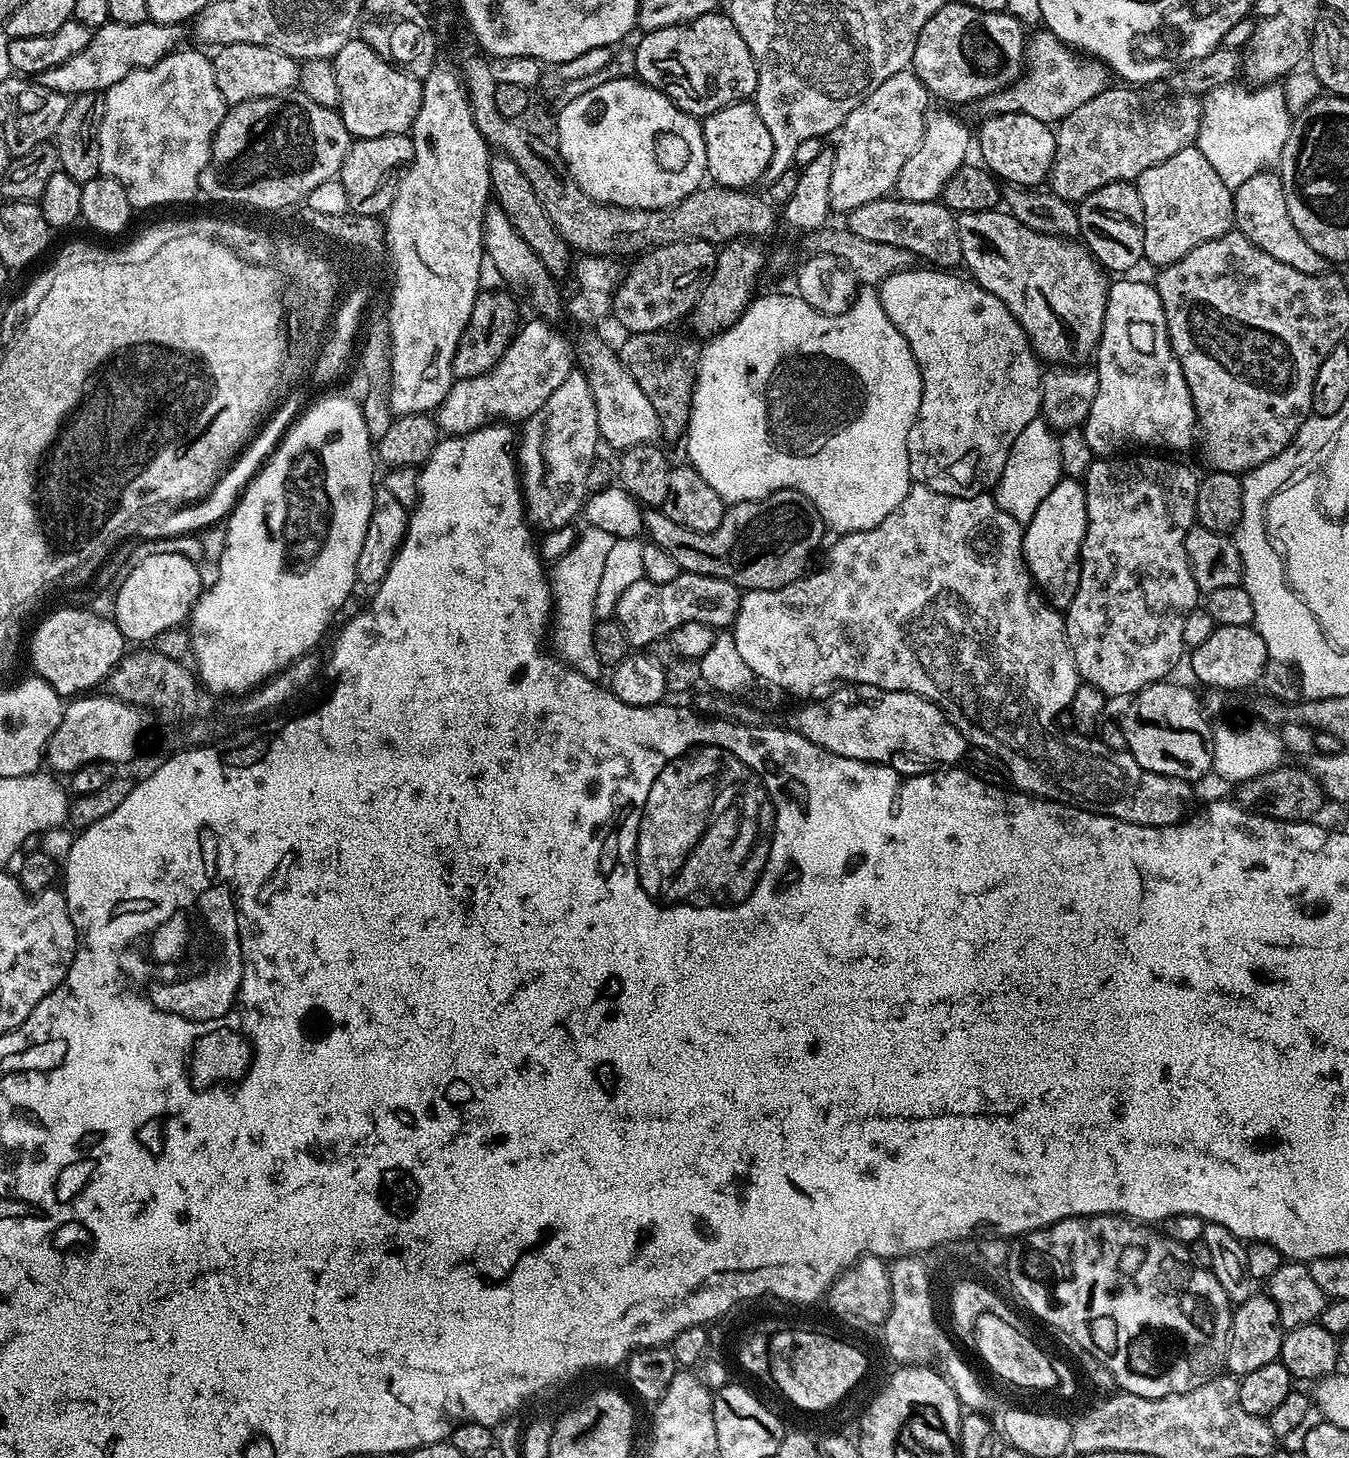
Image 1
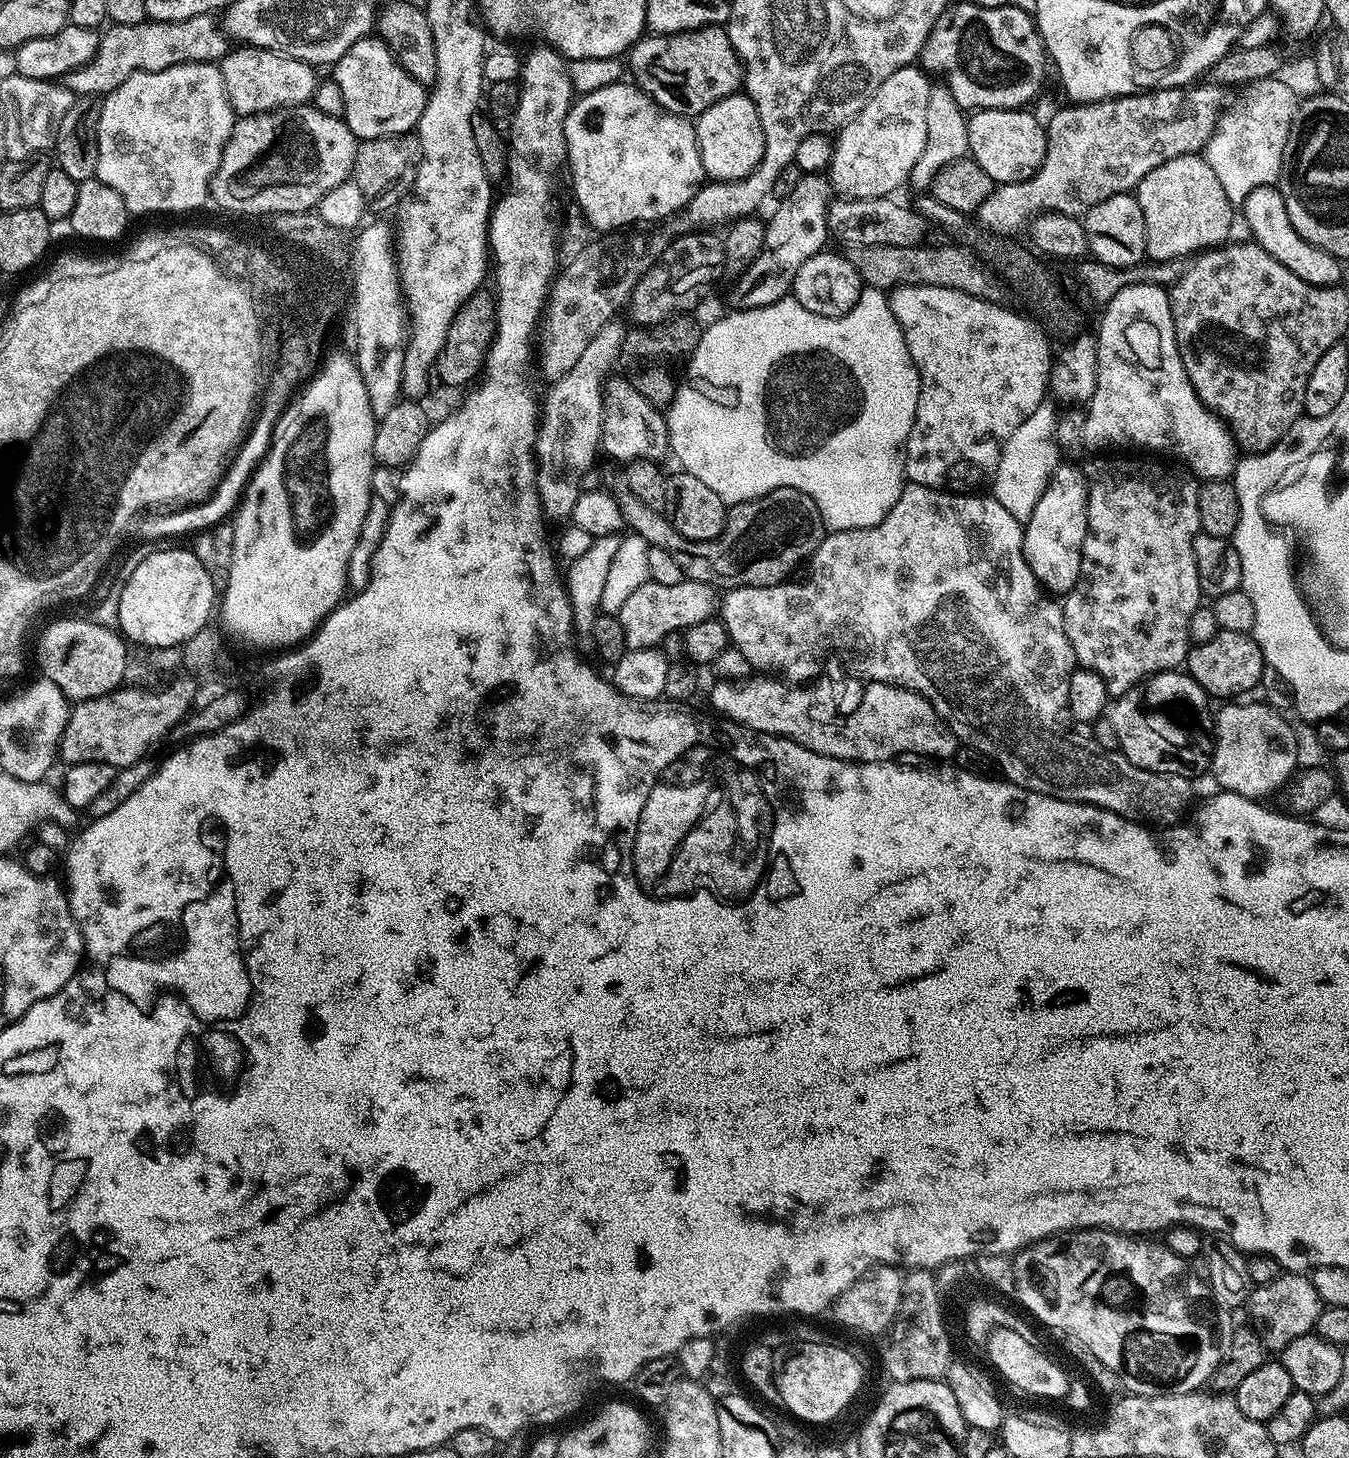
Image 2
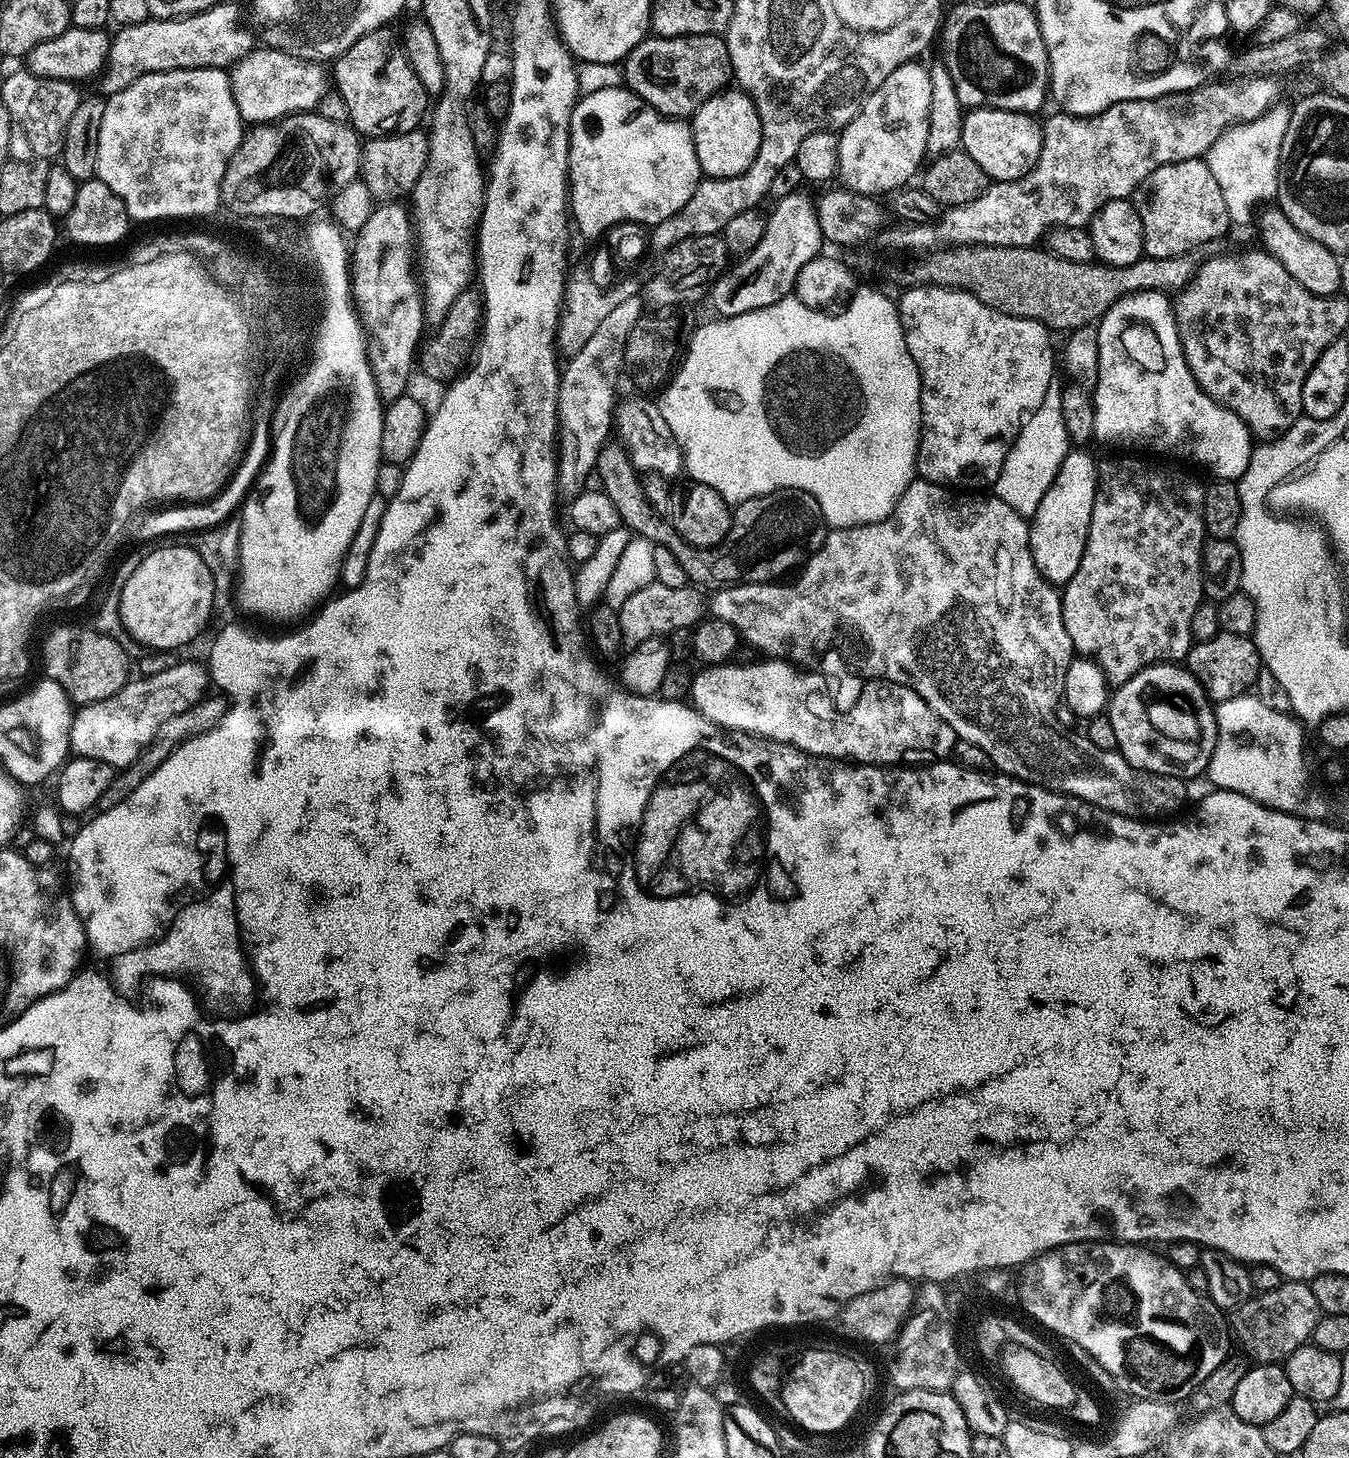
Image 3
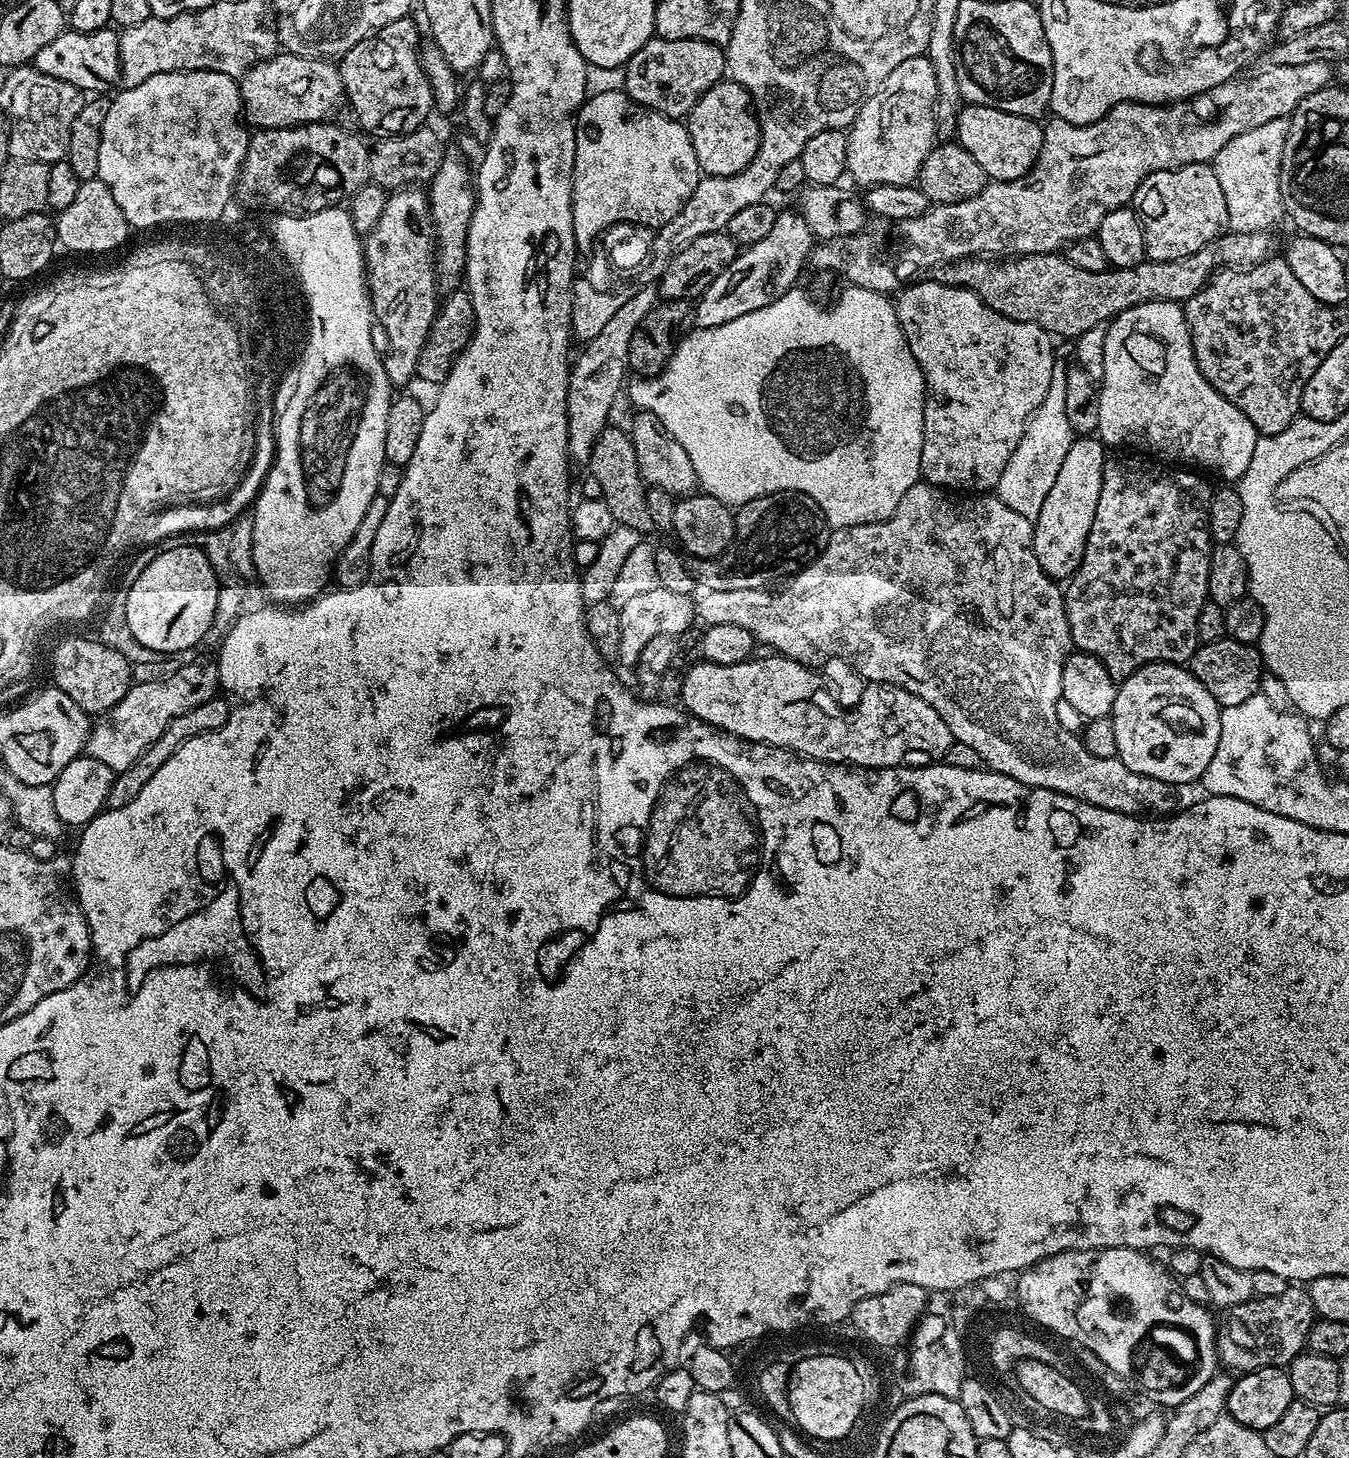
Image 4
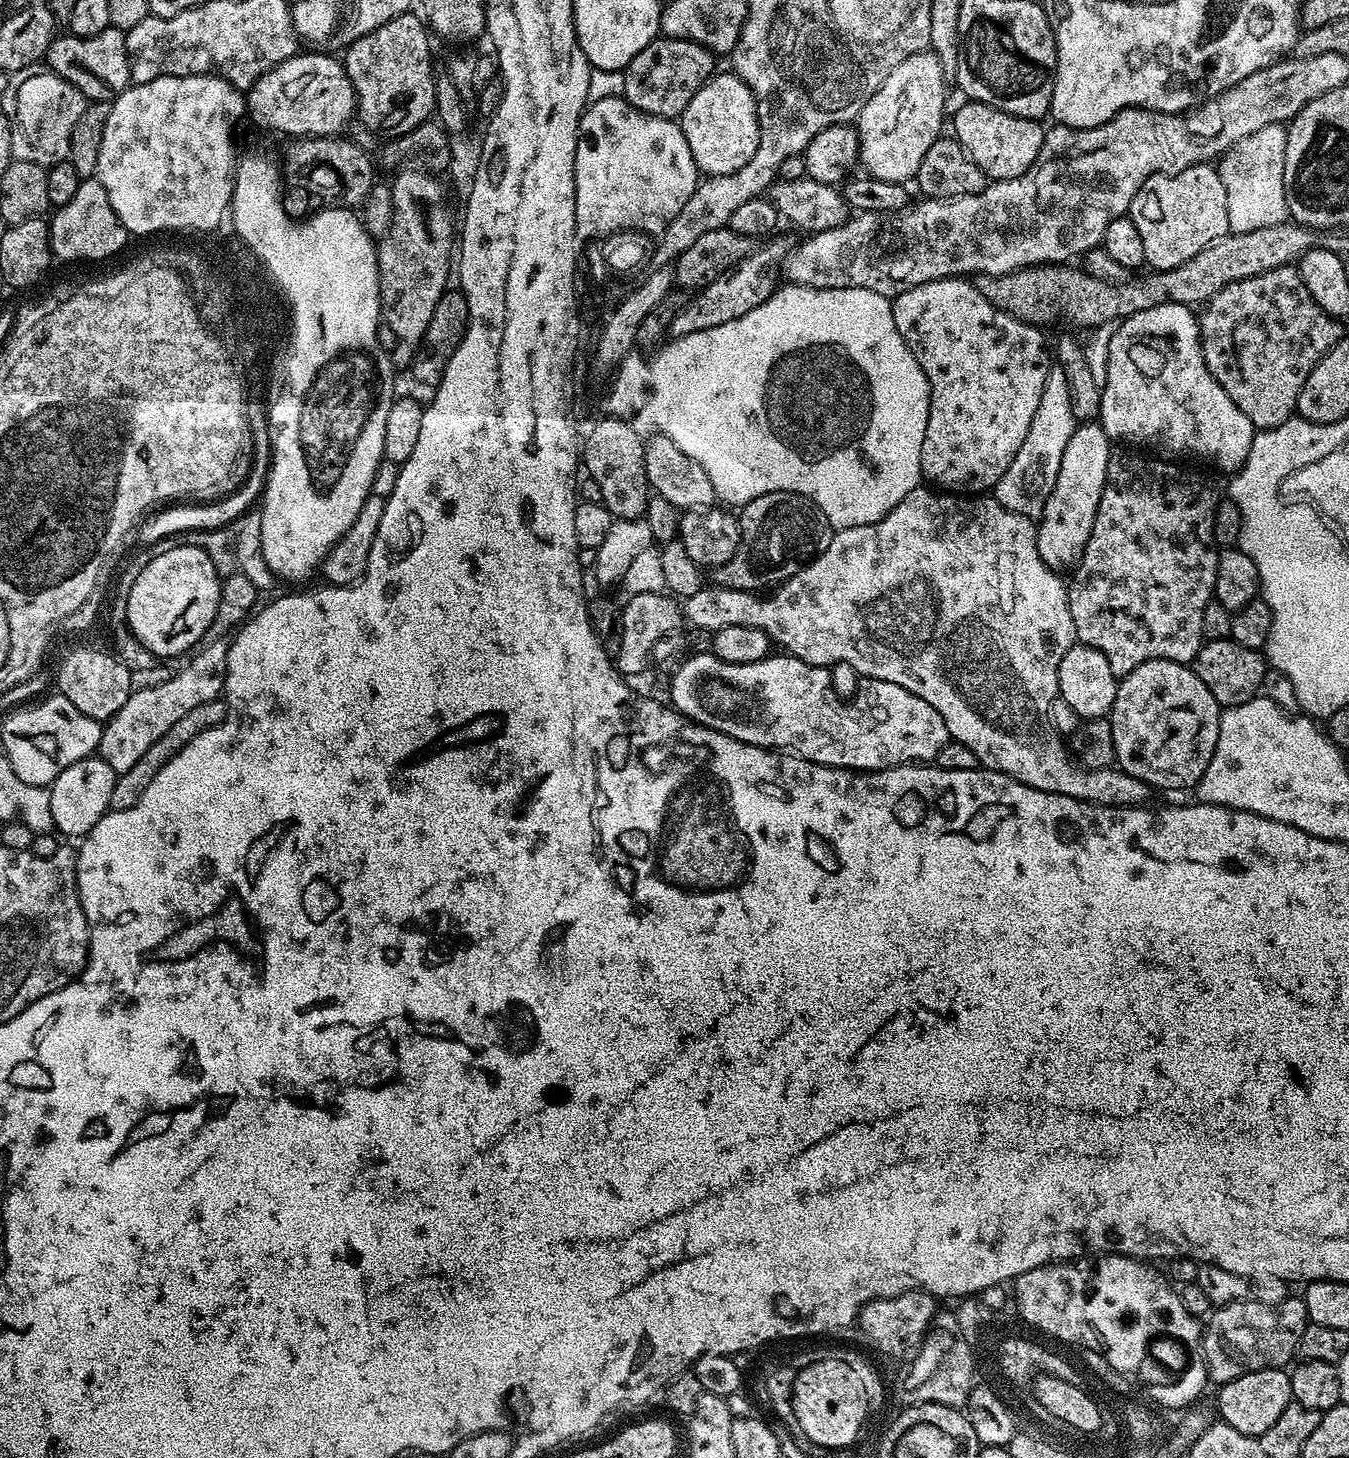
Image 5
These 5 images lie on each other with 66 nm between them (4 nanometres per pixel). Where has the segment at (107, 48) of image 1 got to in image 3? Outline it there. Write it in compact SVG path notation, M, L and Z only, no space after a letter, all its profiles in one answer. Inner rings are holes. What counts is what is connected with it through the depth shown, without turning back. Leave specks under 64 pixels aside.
M217 2L204 12L195 12L193 16L177 16L171 20L149 18L141 24L126 24L115 29L108 46L108 56L102 71L99 73L99 91L111 94L133 84L151 72L169 72L179 68L223 68L231 69L241 57L251 52L254 47L254 36L251 31L240 28L240 16L232 4Z

